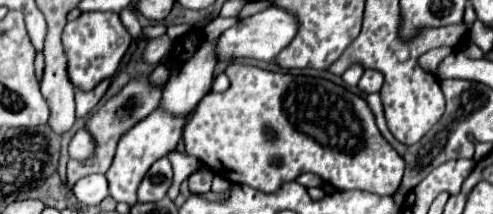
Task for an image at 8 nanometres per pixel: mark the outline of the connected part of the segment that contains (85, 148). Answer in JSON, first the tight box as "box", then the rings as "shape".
{"box":[69,131,95,161],"shape":[[[77,131],[71,145],[69,145],[69,155],[79,159],[79,161],[85,161],[87,157],[93,157],[95,155],[95,141],[91,141],[91,135],[87,131]]]}

